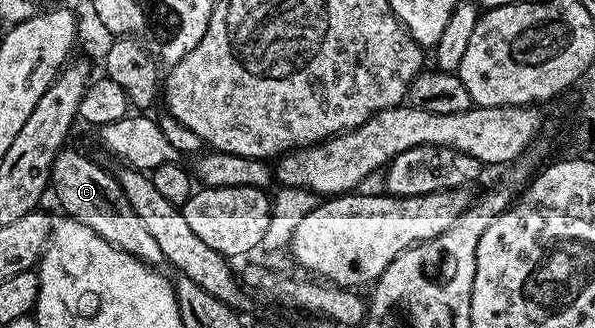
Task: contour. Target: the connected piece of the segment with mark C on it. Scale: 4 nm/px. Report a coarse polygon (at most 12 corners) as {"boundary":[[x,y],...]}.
{"boundary":[[57,151],[51,194],[68,217],[145,265],[159,243],[116,177],[79,151]]}

